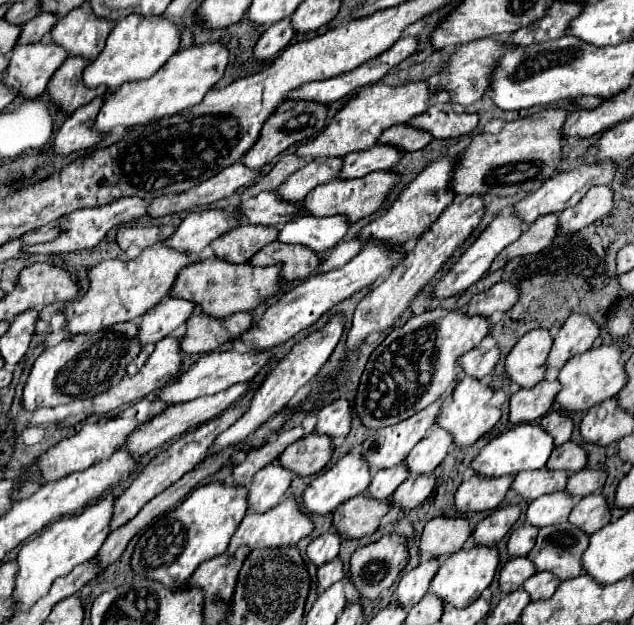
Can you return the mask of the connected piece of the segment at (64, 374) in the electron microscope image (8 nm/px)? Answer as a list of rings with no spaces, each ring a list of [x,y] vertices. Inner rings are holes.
[[[116,323],[96,333],[70,335],[54,347],[46,347],[32,365],[30,377],[24,385],[22,403],[34,411],[38,407],[56,407],[74,399],[88,399],[106,393],[126,377],[126,367],[140,353],[138,323]]]

